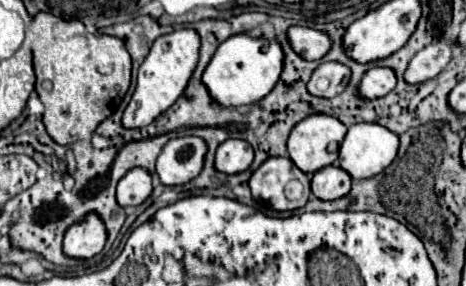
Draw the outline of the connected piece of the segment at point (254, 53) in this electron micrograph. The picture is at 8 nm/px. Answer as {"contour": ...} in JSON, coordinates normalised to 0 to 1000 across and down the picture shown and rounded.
{"contour":[[[511,115],[489,129],[459,185],[446,220],[433,283],[442,290],[459,353],[481,374],[536,367],[567,346],[601,276],[609,234],[609,178],[592,136],[536,129],[532,115]]]}

